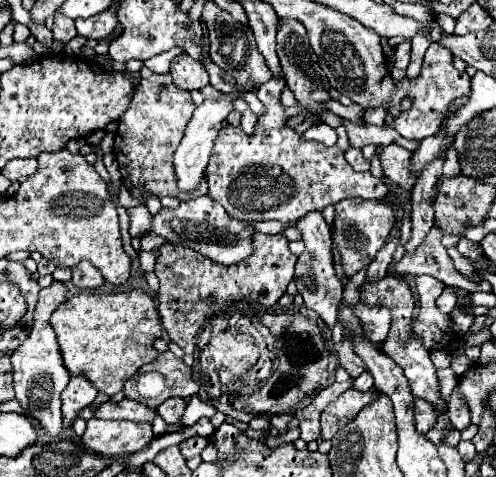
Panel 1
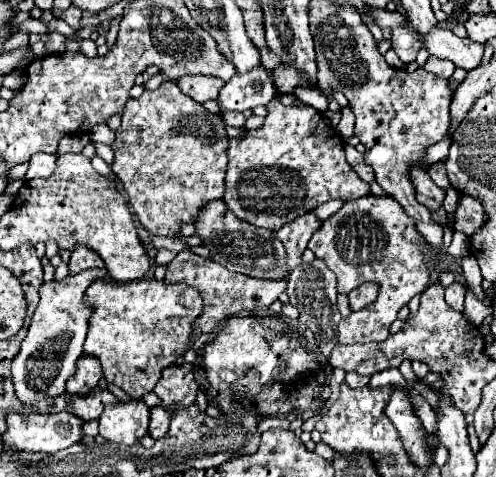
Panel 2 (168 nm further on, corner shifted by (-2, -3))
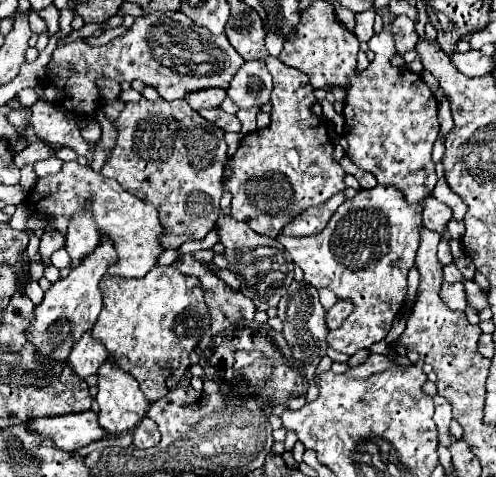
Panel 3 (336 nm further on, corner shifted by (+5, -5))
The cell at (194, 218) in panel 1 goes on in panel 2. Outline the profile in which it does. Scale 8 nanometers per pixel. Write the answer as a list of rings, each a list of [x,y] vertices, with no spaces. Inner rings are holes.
[[[212,201],[208,207],[202,207],[194,227],[196,237],[202,239],[202,247],[210,251],[210,259],[222,263],[230,271],[266,279],[282,279],[284,273],[288,273],[284,263],[284,245],[276,241],[276,235],[270,229],[260,229],[240,221],[222,201]]]

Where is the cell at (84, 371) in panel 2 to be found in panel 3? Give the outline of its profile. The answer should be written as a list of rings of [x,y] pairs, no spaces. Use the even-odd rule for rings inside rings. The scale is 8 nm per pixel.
[[[91,331],[83,333],[83,337],[73,345],[71,355],[69,355],[69,365],[79,377],[89,377],[95,375],[99,365],[107,359],[107,349],[101,345],[101,341],[91,337]]]

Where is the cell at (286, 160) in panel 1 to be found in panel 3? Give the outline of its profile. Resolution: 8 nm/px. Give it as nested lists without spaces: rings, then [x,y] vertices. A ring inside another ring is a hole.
[[[267,57],[265,61],[273,79],[271,125],[243,137],[231,161],[235,173],[227,181],[227,187],[233,195],[233,219],[247,223],[259,235],[277,237],[303,209],[321,205],[345,189],[345,171],[333,161],[333,143],[327,123],[311,111],[317,99],[309,77],[287,67],[277,57]]]

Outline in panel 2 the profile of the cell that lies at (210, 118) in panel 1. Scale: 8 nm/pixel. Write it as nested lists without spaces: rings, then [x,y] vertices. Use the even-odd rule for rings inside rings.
[[[260,65],[244,75],[234,75],[220,91],[216,103],[220,105],[220,115],[224,111],[246,111],[256,105],[266,105],[276,95],[272,79]]]

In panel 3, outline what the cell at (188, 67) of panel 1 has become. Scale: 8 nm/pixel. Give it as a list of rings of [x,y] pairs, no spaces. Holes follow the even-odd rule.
[[[203,89],[203,91],[189,93],[185,97],[185,101],[193,109],[209,109],[209,107],[219,107],[225,97],[227,97],[227,91],[225,89]]]

